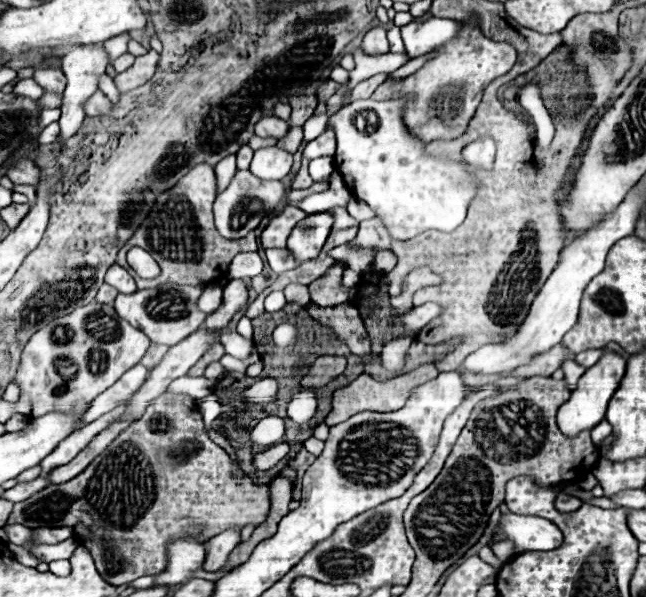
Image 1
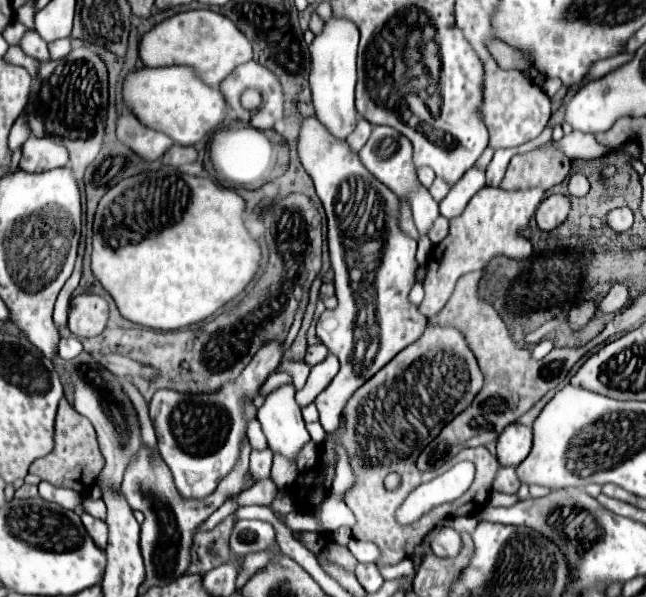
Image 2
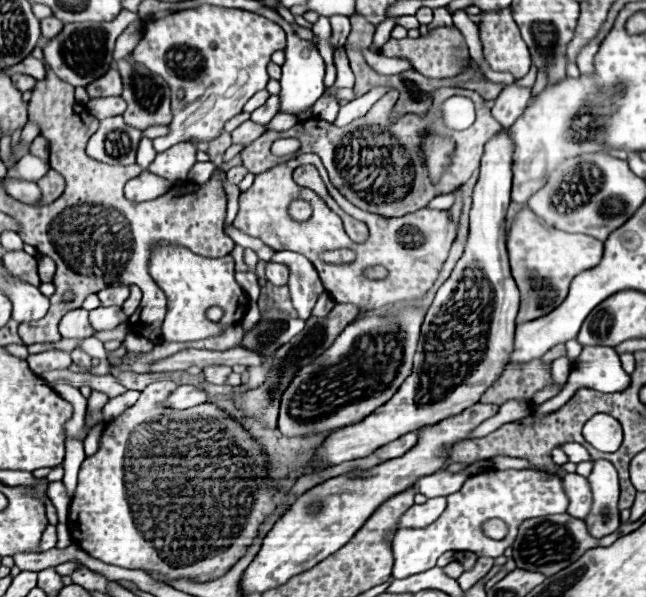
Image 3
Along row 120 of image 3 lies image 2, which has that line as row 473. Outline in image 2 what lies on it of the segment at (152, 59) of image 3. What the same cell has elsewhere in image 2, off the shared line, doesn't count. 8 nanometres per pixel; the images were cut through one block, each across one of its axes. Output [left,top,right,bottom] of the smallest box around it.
[150,340,284,498]

